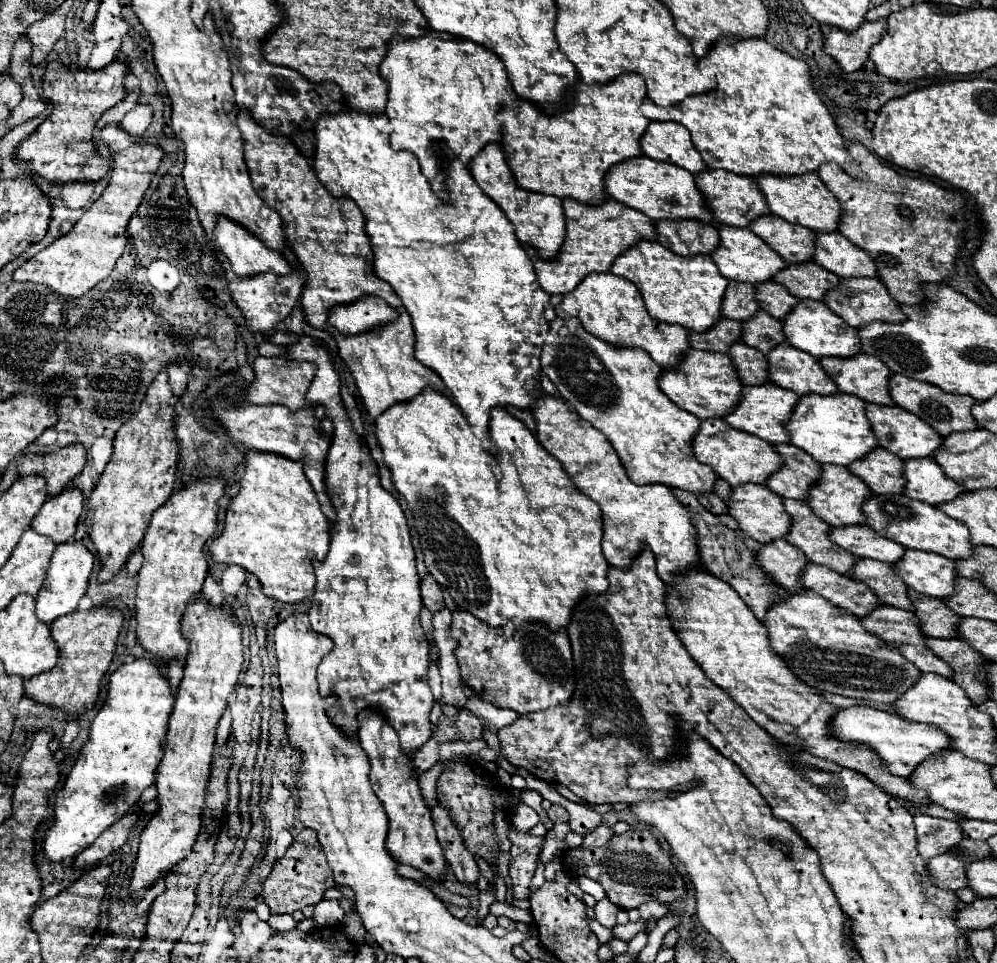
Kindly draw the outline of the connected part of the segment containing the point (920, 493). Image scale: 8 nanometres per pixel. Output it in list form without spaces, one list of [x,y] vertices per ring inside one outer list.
[[[934,458],[904,460],[904,476],[908,480],[904,494],[934,506],[950,502],[968,492],[962,484],[948,478]]]

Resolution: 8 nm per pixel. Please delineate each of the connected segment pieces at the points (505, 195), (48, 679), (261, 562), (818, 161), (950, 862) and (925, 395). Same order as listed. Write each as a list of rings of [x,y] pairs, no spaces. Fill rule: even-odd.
[[[498,144],[486,146],[472,162],[470,162],[470,174],[476,180],[476,184],[484,190],[486,196],[490,196],[506,214],[506,218],[516,226],[516,236],[518,240],[526,246],[534,246],[538,250],[538,258],[554,258],[562,246],[562,238],[566,236],[566,220],[564,220],[564,210],[562,202],[554,196],[538,194],[538,192],[528,192],[522,190],[516,180],[512,170],[506,164],[506,156]]]
[[[110,606],[90,608],[84,612],[76,610],[62,618],[56,618],[50,624],[50,630],[60,648],[58,664],[50,672],[42,672],[26,680],[26,694],[38,704],[60,708],[70,714],[84,714],[86,710],[94,708],[100,694],[100,680],[108,672],[114,658],[122,620],[122,612]]]
[[[250,450],[246,454],[246,472],[242,476],[242,486],[238,496],[232,498],[230,508],[226,510],[226,526],[222,536],[210,544],[210,556],[222,564],[238,564],[246,572],[252,572],[260,584],[262,592],[268,598],[286,604],[300,604],[314,594],[314,568],[312,560],[324,560],[330,546],[330,522],[322,514],[314,488],[304,476],[302,462],[282,458],[280,454],[262,454]]]
[[[722,38],[700,62],[712,62],[716,66],[716,84],[718,84],[716,90],[708,94],[688,96],[682,104],[676,104],[668,110],[658,108],[646,98],[640,106],[640,112],[650,120],[662,120],[662,122],[672,120],[688,128],[696,150],[700,152],[700,156],[704,158],[710,170],[722,168],[750,178],[758,178],[762,174],[800,176],[806,172],[816,172],[826,162],[836,162],[852,178],[858,180],[866,178],[866,174],[862,174],[858,164],[850,158],[840,128],[836,126],[828,108],[816,94],[812,84],[812,74],[806,62],[784,54],[782,50],[774,48],[762,38],[748,38],[748,40]]]
[[[940,854],[928,862],[934,884],[944,890],[966,888],[966,862],[954,858],[954,854]]]
[[[894,374],[890,378],[890,396],[894,398],[894,402],[902,408],[906,408],[908,412],[916,414],[918,418],[922,418],[924,422],[928,422],[934,430],[938,430],[942,436],[948,436],[952,432],[968,432],[974,428],[980,428],[978,422],[972,416],[972,406],[974,406],[974,398],[972,396],[958,396],[958,394],[948,394],[942,392],[938,386],[934,384],[926,384],[920,380],[912,380],[906,378],[902,374]]]

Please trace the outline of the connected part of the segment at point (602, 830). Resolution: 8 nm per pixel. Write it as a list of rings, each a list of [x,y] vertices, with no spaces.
[[[600,824],[596,830],[592,830],[590,834],[586,834],[586,836],[584,836],[584,846],[600,848],[600,846],[604,846],[612,836],[614,836],[614,830],[612,830],[610,826]]]

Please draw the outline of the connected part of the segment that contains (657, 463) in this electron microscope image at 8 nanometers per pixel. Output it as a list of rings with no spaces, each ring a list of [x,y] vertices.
[[[556,318],[554,322],[550,322],[550,334],[546,338],[546,346],[542,350],[540,362],[542,362],[542,372],[552,380],[560,396],[576,408],[582,420],[590,422],[596,430],[600,430],[612,442],[628,476],[636,484],[640,486],[664,484],[664,486],[680,488],[692,494],[710,494],[714,490],[714,482],[718,480],[718,474],[710,466],[698,462],[692,452],[692,440],[698,434],[700,420],[694,414],[678,408],[660,390],[658,378],[662,374],[662,368],[644,350],[614,348],[606,344],[604,340],[588,334],[578,322],[578,318],[570,318],[570,320]]]

